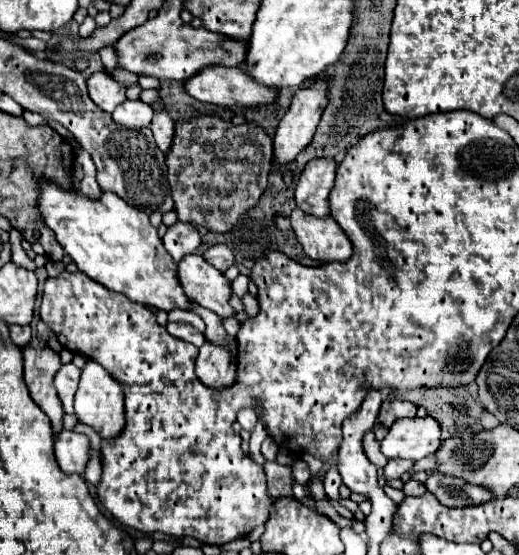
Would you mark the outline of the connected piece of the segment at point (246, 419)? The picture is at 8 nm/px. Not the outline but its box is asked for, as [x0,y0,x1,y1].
[237,407,257,431]

